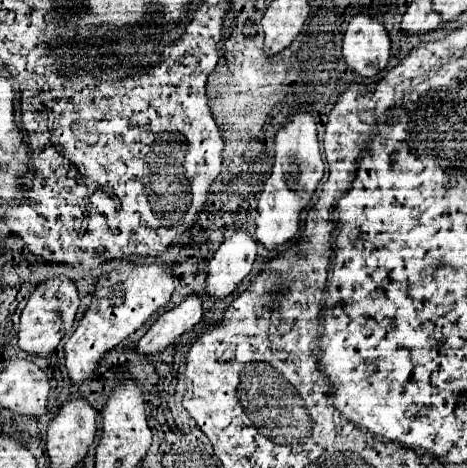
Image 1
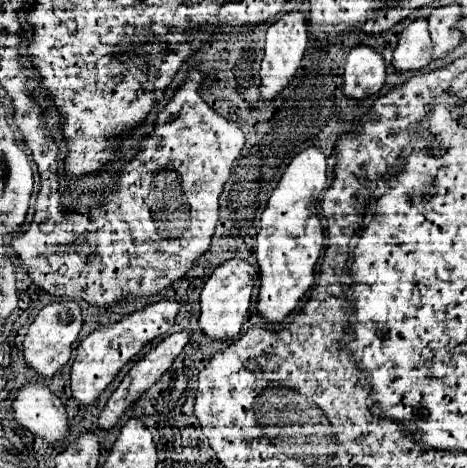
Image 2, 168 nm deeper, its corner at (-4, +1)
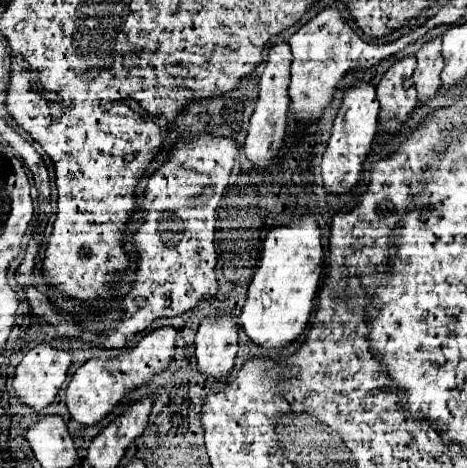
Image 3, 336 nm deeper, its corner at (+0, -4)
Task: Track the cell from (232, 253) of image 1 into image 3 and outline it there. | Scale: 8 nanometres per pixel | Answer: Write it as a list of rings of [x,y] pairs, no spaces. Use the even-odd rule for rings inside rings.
[[[205,317],[195,337],[195,357],[199,373],[211,383],[225,383],[237,355],[237,323],[233,317]]]

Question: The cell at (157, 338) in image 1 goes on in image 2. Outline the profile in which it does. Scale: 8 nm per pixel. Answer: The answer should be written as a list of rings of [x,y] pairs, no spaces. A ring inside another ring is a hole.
[[[181,330],[181,332],[175,332],[175,334],[167,334],[167,336],[165,336],[159,344],[155,344],[141,360],[137,360],[137,362],[133,364],[133,368],[127,372],[127,376],[123,378],[123,382],[119,384],[119,388],[117,388],[117,390],[113,392],[113,396],[107,400],[107,404],[105,404],[105,408],[103,408],[101,416],[99,416],[99,428],[105,428],[105,430],[113,428],[113,426],[117,424],[117,420],[125,414],[125,410],[127,410],[145,390],[149,390],[149,388],[161,378],[163,372],[169,370],[169,366],[171,366],[173,360],[181,354],[181,350],[183,350],[183,346],[189,342],[189,338],[191,338],[191,332],[189,332],[189,330]]]

